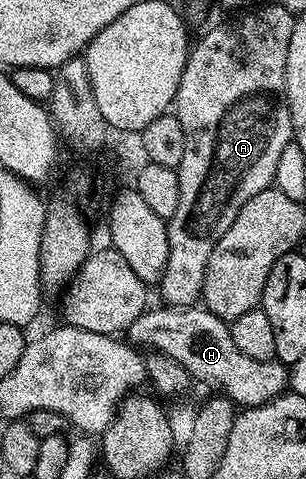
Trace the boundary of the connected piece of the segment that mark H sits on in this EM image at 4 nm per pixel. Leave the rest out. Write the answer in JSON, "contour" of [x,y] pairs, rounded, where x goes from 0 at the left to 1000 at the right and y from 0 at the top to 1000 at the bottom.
{"contour":[[[523,635],[513,647],[497,645],[474,645],[471,656],[451,660],[451,668],[438,668],[438,676],[425,676],[425,685],[412,693],[415,712],[444,727],[497,722],[484,727],[507,737],[556,743],[556,752],[569,752],[595,768],[608,768],[608,777],[644,800],[657,797],[660,804],[683,806],[693,812],[683,816],[755,833],[775,850],[807,852],[869,843],[944,812],[944,766],[931,758],[912,752],[830,752],[827,745],[804,743],[804,737],[765,718],[748,674],[690,656],[663,637],[595,641]]]}

